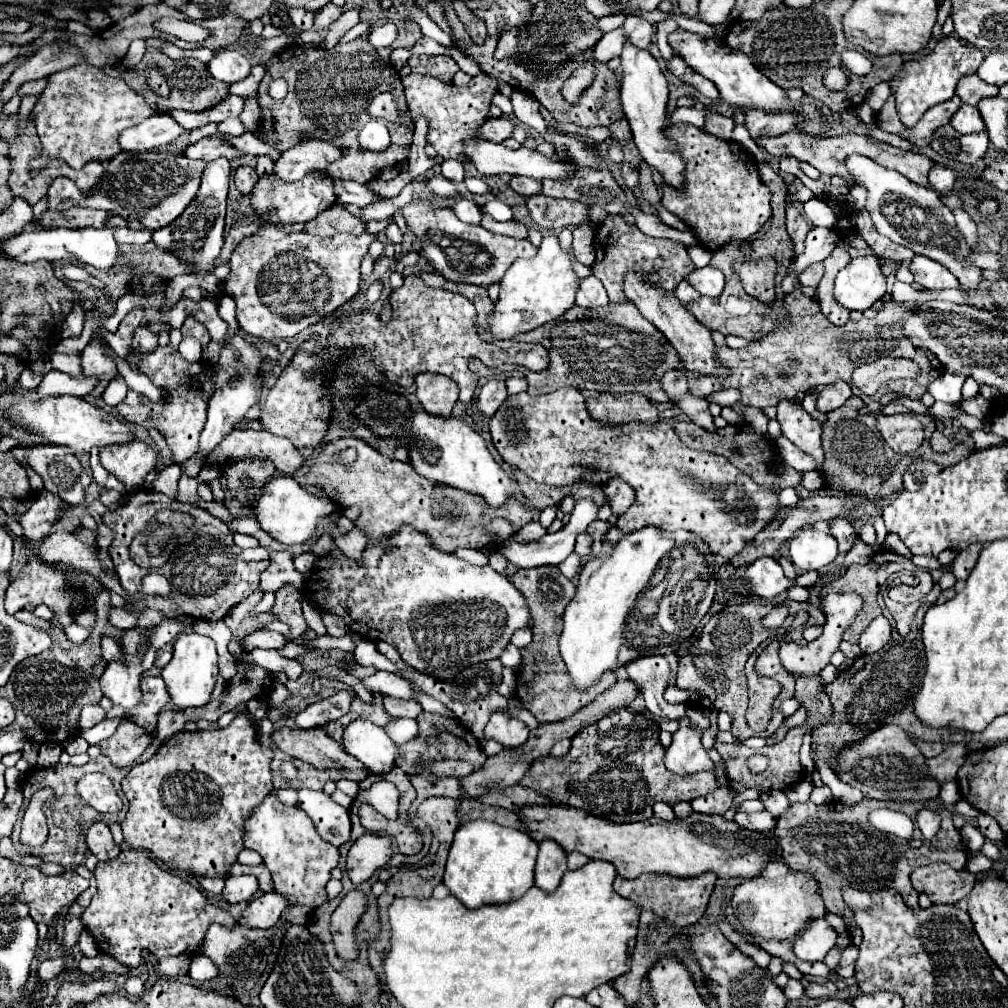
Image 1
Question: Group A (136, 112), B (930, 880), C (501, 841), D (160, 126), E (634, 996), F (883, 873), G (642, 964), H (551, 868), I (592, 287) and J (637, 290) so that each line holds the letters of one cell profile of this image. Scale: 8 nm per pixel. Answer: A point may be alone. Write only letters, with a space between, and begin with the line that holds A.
A
B
C
D
E G
F
H
I
J

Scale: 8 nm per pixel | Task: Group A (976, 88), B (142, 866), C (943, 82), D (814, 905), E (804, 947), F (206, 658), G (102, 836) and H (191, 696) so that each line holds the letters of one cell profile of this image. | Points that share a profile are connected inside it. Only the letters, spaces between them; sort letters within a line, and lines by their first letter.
A
B
C
D
E
F H
G

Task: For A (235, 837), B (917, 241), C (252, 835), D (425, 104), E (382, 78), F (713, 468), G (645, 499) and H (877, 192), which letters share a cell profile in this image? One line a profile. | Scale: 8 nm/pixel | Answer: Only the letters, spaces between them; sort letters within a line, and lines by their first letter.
A
B H
C
D
E
F G

